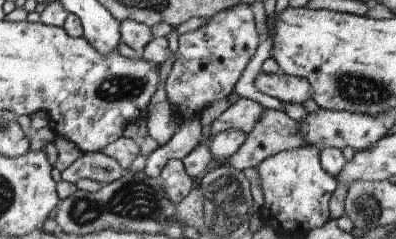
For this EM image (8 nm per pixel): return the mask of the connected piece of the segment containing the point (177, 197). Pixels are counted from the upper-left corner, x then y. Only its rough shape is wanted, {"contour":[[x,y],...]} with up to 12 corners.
{"contour":[[166,161],[160,177],[176,205],[192,191],[196,180],[183,161]]}

